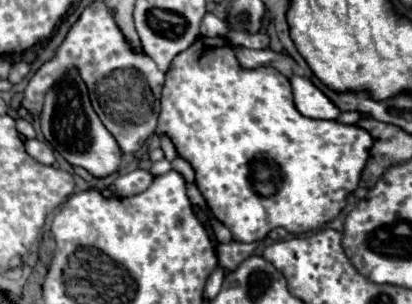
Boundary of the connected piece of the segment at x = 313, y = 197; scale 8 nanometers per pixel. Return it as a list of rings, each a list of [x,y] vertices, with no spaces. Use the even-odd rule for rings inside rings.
[[[199,37],[187,51],[179,53],[175,59],[173,59],[173,65],[171,65],[171,71],[165,75],[165,87],[163,87],[163,95],[161,95],[161,113],[159,113],[159,127],[157,127],[157,133],[165,133],[171,137],[177,153],[187,159],[193,169],[195,169],[195,175],[197,175],[197,187],[201,191],[201,195],[205,197],[211,213],[223,223],[229,227],[231,235],[233,235],[233,241],[239,241],[239,243],[255,243],[255,241],[263,241],[269,231],[273,231],[275,227],[283,227],[287,229],[289,233],[295,233],[295,235],[301,235],[301,233],[309,233],[309,231],[317,231],[321,229],[325,223],[333,221],[341,209],[345,207],[345,199],[347,199],[347,193],[355,191],[357,189],[357,183],[359,183],[359,177],[361,177],[361,171],[367,163],[367,157],[369,157],[369,149],[373,145],[373,139],[371,135],[357,127],[357,125],[345,125],[345,123],[339,123],[339,121],[317,121],[317,119],[309,119],[309,117],[303,117],[295,105],[293,105],[293,93],[291,93],[291,83],[285,75],[281,75],[277,69],[273,67],[257,67],[257,69],[241,69],[237,59],[235,59],[235,53],[231,49],[231,43],[223,37],[215,37],[215,39],[209,39],[209,37]]]

